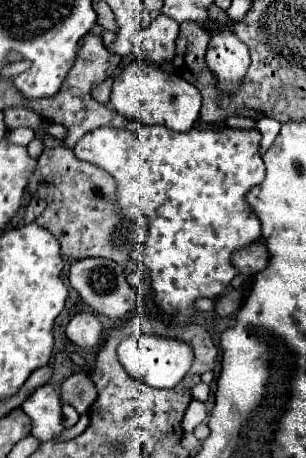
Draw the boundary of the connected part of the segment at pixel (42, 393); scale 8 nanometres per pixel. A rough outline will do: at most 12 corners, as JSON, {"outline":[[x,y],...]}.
{"outline":[[38,387],[21,409],[32,437],[62,433],[62,401],[52,387]]}

